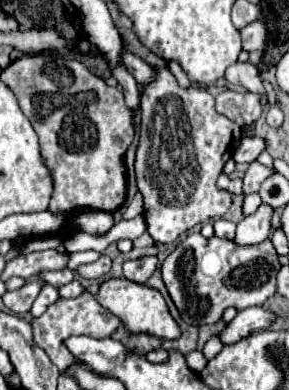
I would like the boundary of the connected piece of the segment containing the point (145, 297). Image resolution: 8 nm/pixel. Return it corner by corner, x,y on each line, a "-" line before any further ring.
109,279
99,287
97,301
121,319
121,323
129,335
147,333
147,335
153,335
159,339
177,339
181,335
179,325
171,317
167,303
157,289
151,289
151,287
145,287
145,285
127,281
127,279

